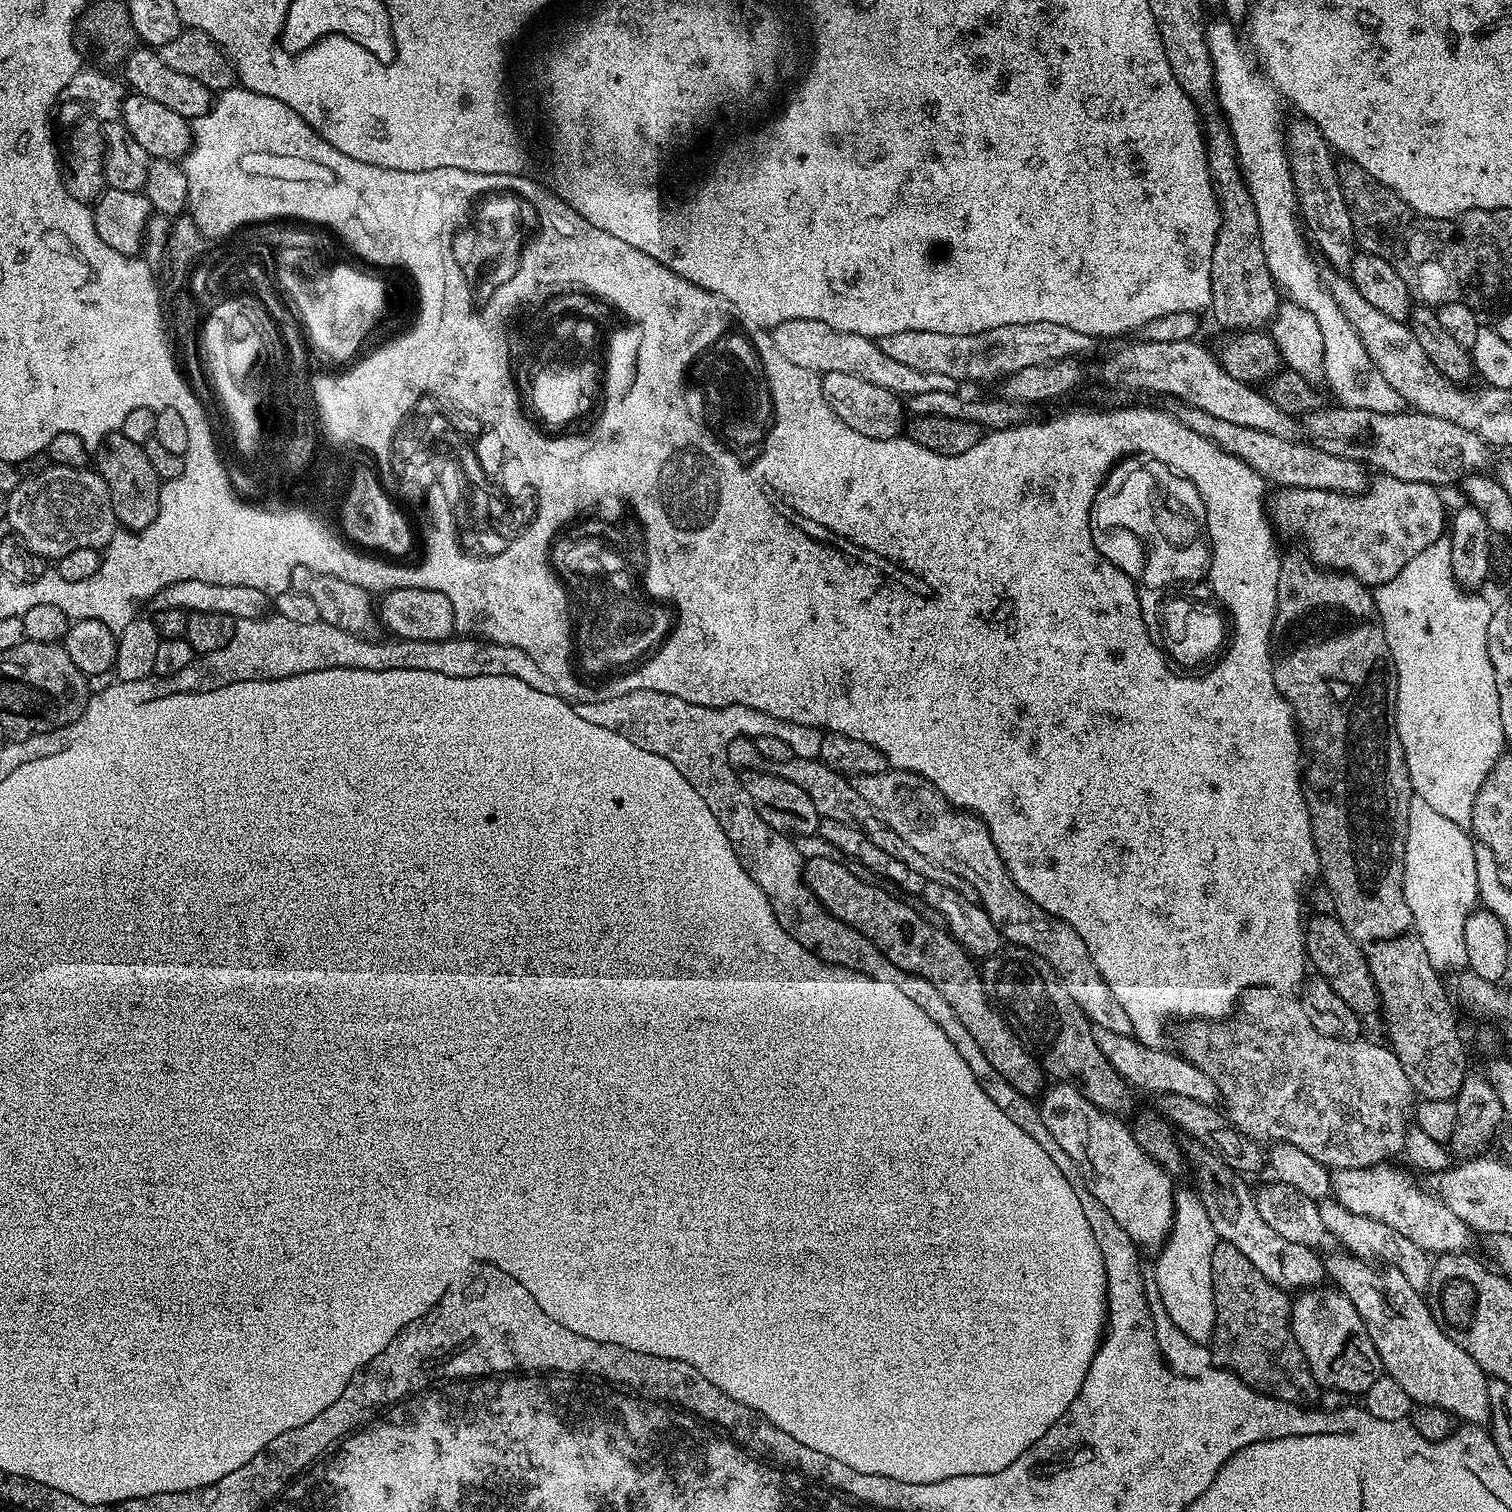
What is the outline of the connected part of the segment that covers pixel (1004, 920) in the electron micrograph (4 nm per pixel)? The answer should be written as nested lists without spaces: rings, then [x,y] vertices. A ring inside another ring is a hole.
[[[885,770],[878,774],[857,776],[854,783],[858,794],[862,794],[862,798],[866,798],[866,802],[870,802],[872,809],[886,822],[886,826],[890,826],[890,830],[894,830],[894,834],[898,834],[898,838],[902,838],[902,842],[914,846],[914,850],[918,850],[918,854],[923,854],[926,858],[930,858],[930,862],[958,874],[958,878],[962,878],[966,882],[970,882],[970,886],[974,886],[978,903],[986,910],[986,914],[990,914],[994,926],[998,926],[1001,937],[1009,945],[1030,950],[1034,954],[1038,954],[1038,958],[1046,961],[1062,982],[1062,986],[1066,986],[1066,994],[1070,994],[1070,998],[1074,998],[1074,1002],[1078,1002],[1080,1009],[1087,1014],[1095,1027],[1114,1030],[1114,1034],[1123,1036],[1132,1035],[1130,1017],[1127,1016],[1126,1010],[1122,1010],[1122,1005],[1114,998],[1114,994],[1110,994],[1110,986],[1106,986],[1102,974],[1098,974],[1098,970],[1086,950],[1084,939],[1066,922],[1062,922],[1057,916],[1051,916],[1046,910],[1039,908],[1025,892],[1018,890],[1014,878],[1006,870],[1006,866],[994,846],[990,830],[979,816],[967,810],[953,808],[948,803],[948,799],[932,783],[923,780],[921,776],[914,775],[913,772]]]

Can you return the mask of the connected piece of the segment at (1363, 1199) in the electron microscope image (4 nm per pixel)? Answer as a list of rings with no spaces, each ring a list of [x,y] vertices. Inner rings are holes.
[[[1391,1163],[1376,1164],[1373,1168],[1342,1168],[1331,1173],[1334,1199],[1346,1206],[1354,1214],[1386,1222],[1390,1230],[1398,1230],[1402,1238],[1410,1238],[1429,1254],[1449,1254],[1469,1251],[1468,1243],[1474,1239],[1474,1233],[1454,1210],[1450,1210],[1439,1199],[1429,1198],[1425,1189],[1420,1188],[1400,1168],[1391,1168]],[[1432,1199],[1432,1200],[1427,1200]]]

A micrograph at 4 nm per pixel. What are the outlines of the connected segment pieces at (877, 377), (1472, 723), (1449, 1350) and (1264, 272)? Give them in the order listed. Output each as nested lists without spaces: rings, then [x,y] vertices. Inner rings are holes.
[[[791,320],[777,324],[773,335],[777,338],[777,345],[780,345],[784,358],[817,374],[830,371],[852,374],[873,386],[882,386],[882,390],[890,390],[901,398],[930,394],[930,390],[956,392],[958,388],[957,380],[946,378],[946,374],[926,374],[922,370],[913,370],[911,366],[882,354],[879,343],[873,337],[846,334],[842,330],[834,330],[834,326],[827,326],[826,322]]]
[[[1447,538],[1434,542],[1414,558],[1414,562],[1406,562],[1406,566],[1390,582],[1380,585],[1374,592],[1376,609],[1380,615],[1380,625],[1384,627],[1386,642],[1390,646],[1390,654],[1396,663],[1396,729],[1398,738],[1402,742],[1404,761],[1408,767],[1408,777],[1412,783],[1412,791],[1422,798],[1422,802],[1428,803],[1438,814],[1450,818],[1456,828],[1471,829],[1471,811],[1474,810],[1475,796],[1479,788],[1486,782],[1492,768],[1502,757],[1506,747],[1504,739],[1504,727],[1502,726],[1502,714],[1500,713],[1500,699],[1498,698],[1498,686],[1494,678],[1494,666],[1490,662],[1488,653],[1488,627],[1494,611],[1493,605],[1487,604],[1480,594],[1471,600],[1469,593],[1456,582],[1452,563],[1450,562],[1450,542]]]
[[[1344,1250],[1336,1251],[1329,1251],[1323,1257],[1327,1279],[1341,1292],[1344,1292],[1346,1298],[1350,1298],[1350,1302],[1354,1302],[1354,1306],[1378,1350],[1383,1371],[1392,1376],[1394,1382],[1398,1382],[1398,1386],[1402,1386],[1402,1390],[1406,1390],[1406,1394],[1410,1394],[1413,1405],[1425,1404],[1441,1408],[1451,1412],[1457,1421],[1465,1424],[1487,1425],[1492,1418],[1490,1398],[1488,1397],[1489,1377],[1480,1369],[1478,1362],[1474,1362],[1474,1358],[1470,1358],[1470,1354],[1466,1354],[1466,1350],[1462,1350],[1462,1346],[1455,1344],[1444,1333],[1440,1321],[1428,1307],[1427,1299],[1421,1293],[1416,1292],[1414,1286],[1410,1286],[1410,1282],[1406,1282],[1406,1278],[1398,1269],[1389,1267],[1388,1273],[1383,1276],[1378,1269],[1371,1268],[1371,1266],[1376,1266],[1369,1263],[1367,1259],[1349,1254]]]
[[[1217,118],[1203,125],[1204,142],[1208,150],[1208,169],[1216,202],[1220,206],[1220,225],[1210,278],[1212,279],[1212,306],[1210,315],[1233,333],[1264,330],[1276,317],[1276,309],[1282,303],[1262,250],[1262,234],[1258,226],[1258,210],[1254,206],[1248,185],[1242,179],[1236,144],[1232,141],[1232,129],[1223,119]]]

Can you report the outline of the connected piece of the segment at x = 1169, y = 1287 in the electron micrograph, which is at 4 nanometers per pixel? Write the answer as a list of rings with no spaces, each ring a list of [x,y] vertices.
[[[1195,1191],[1176,1192],[1172,1228],[1168,1239],[1159,1249],[1156,1260],[1156,1291],[1159,1306],[1163,1308],[1172,1325],[1182,1330],[1186,1338],[1199,1344],[1208,1344],[1216,1325],[1216,1307],[1212,1293],[1212,1271],[1210,1258],[1218,1237],[1214,1226],[1210,1226],[1210,1214]]]

